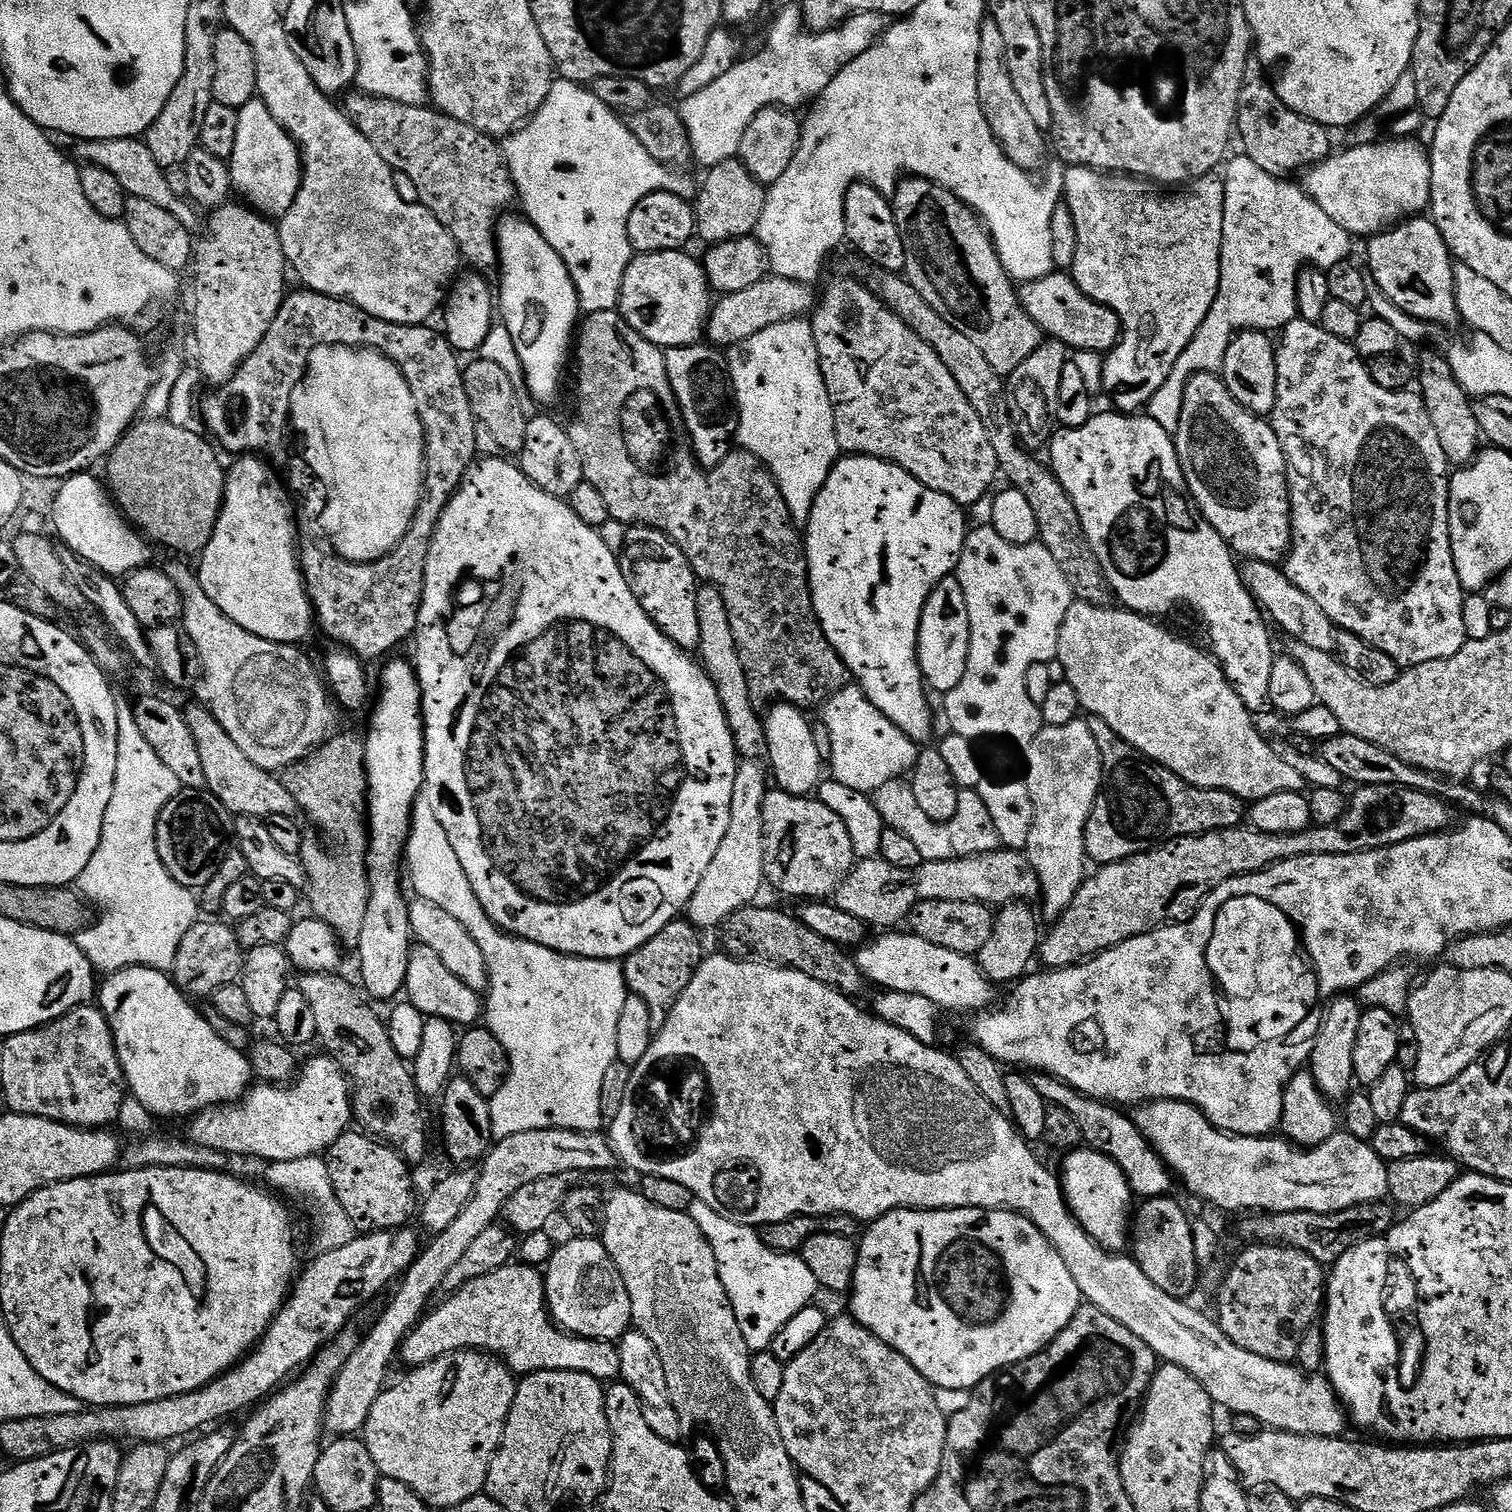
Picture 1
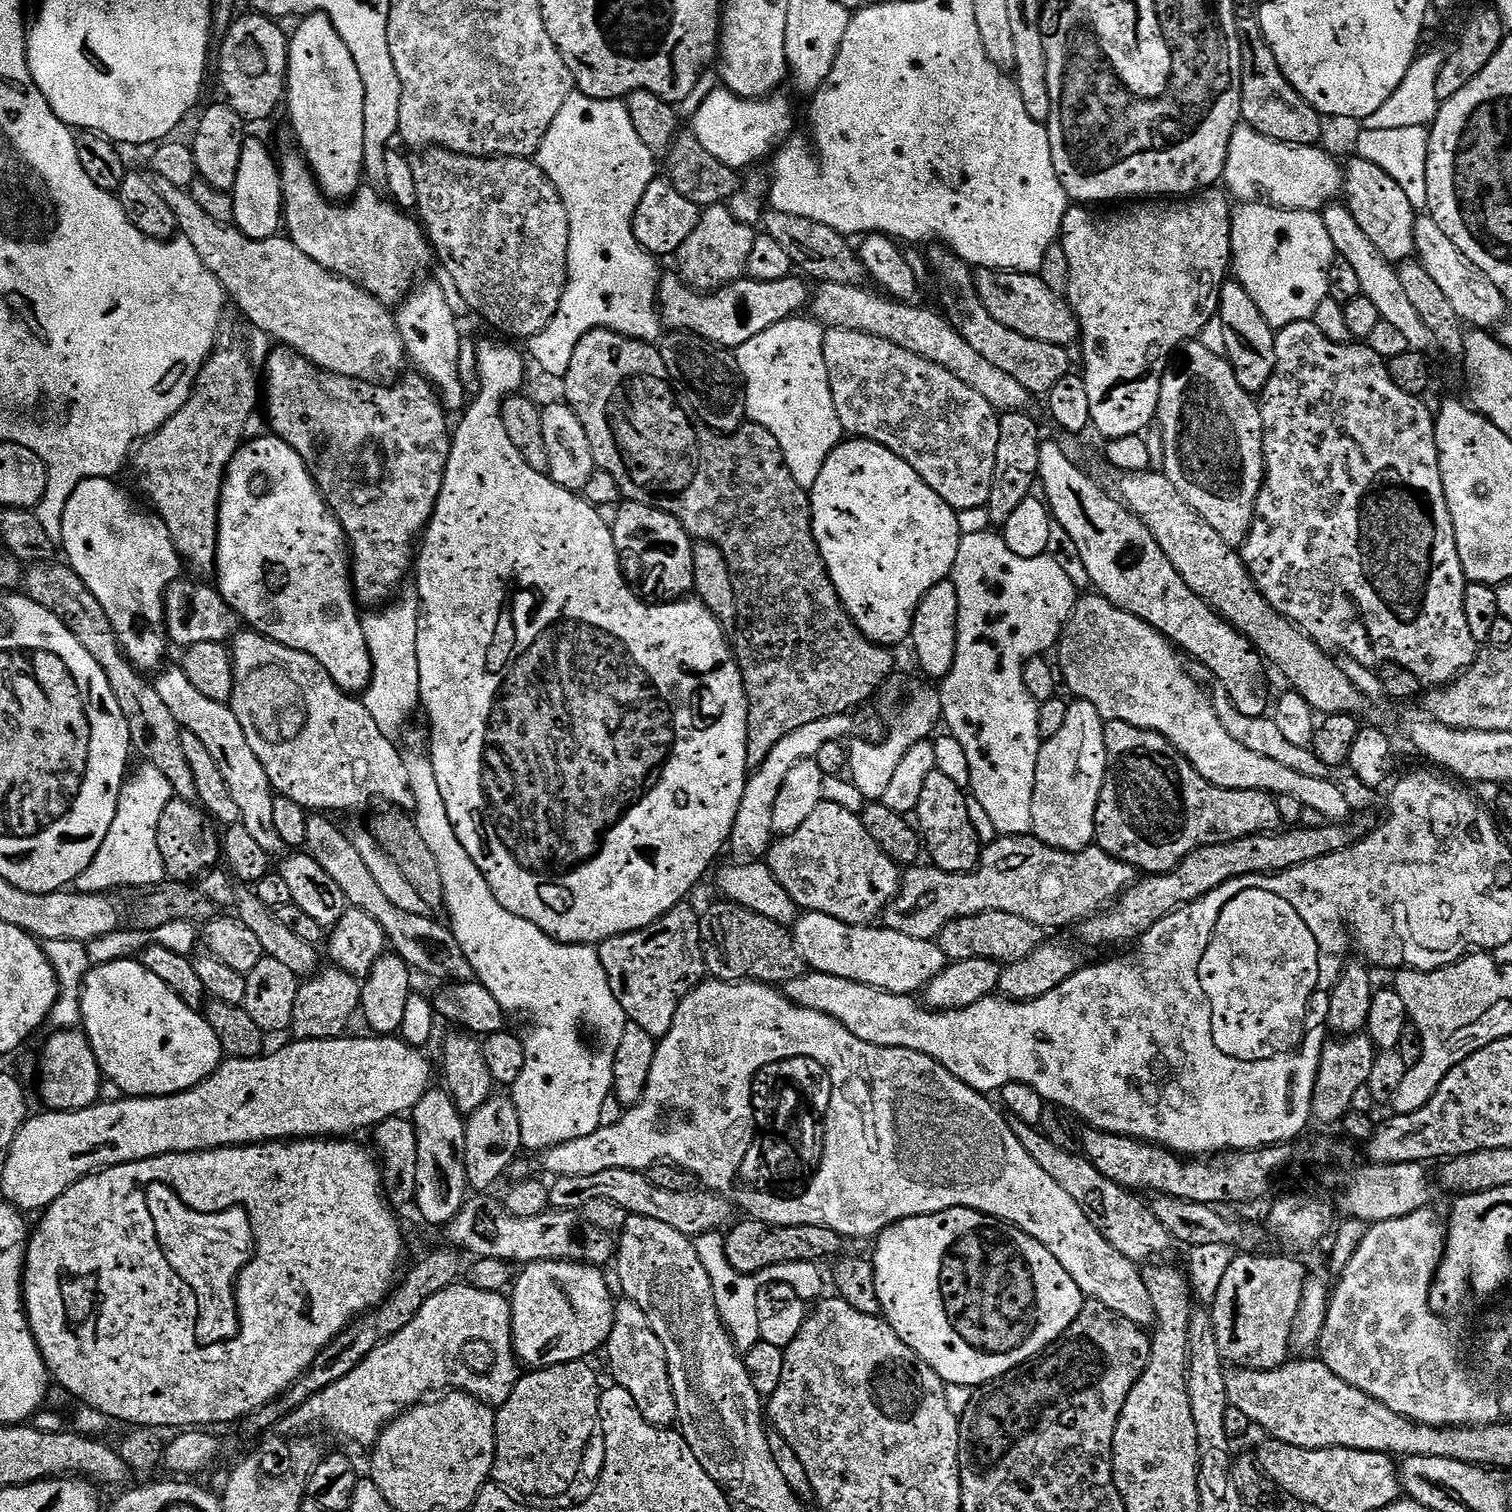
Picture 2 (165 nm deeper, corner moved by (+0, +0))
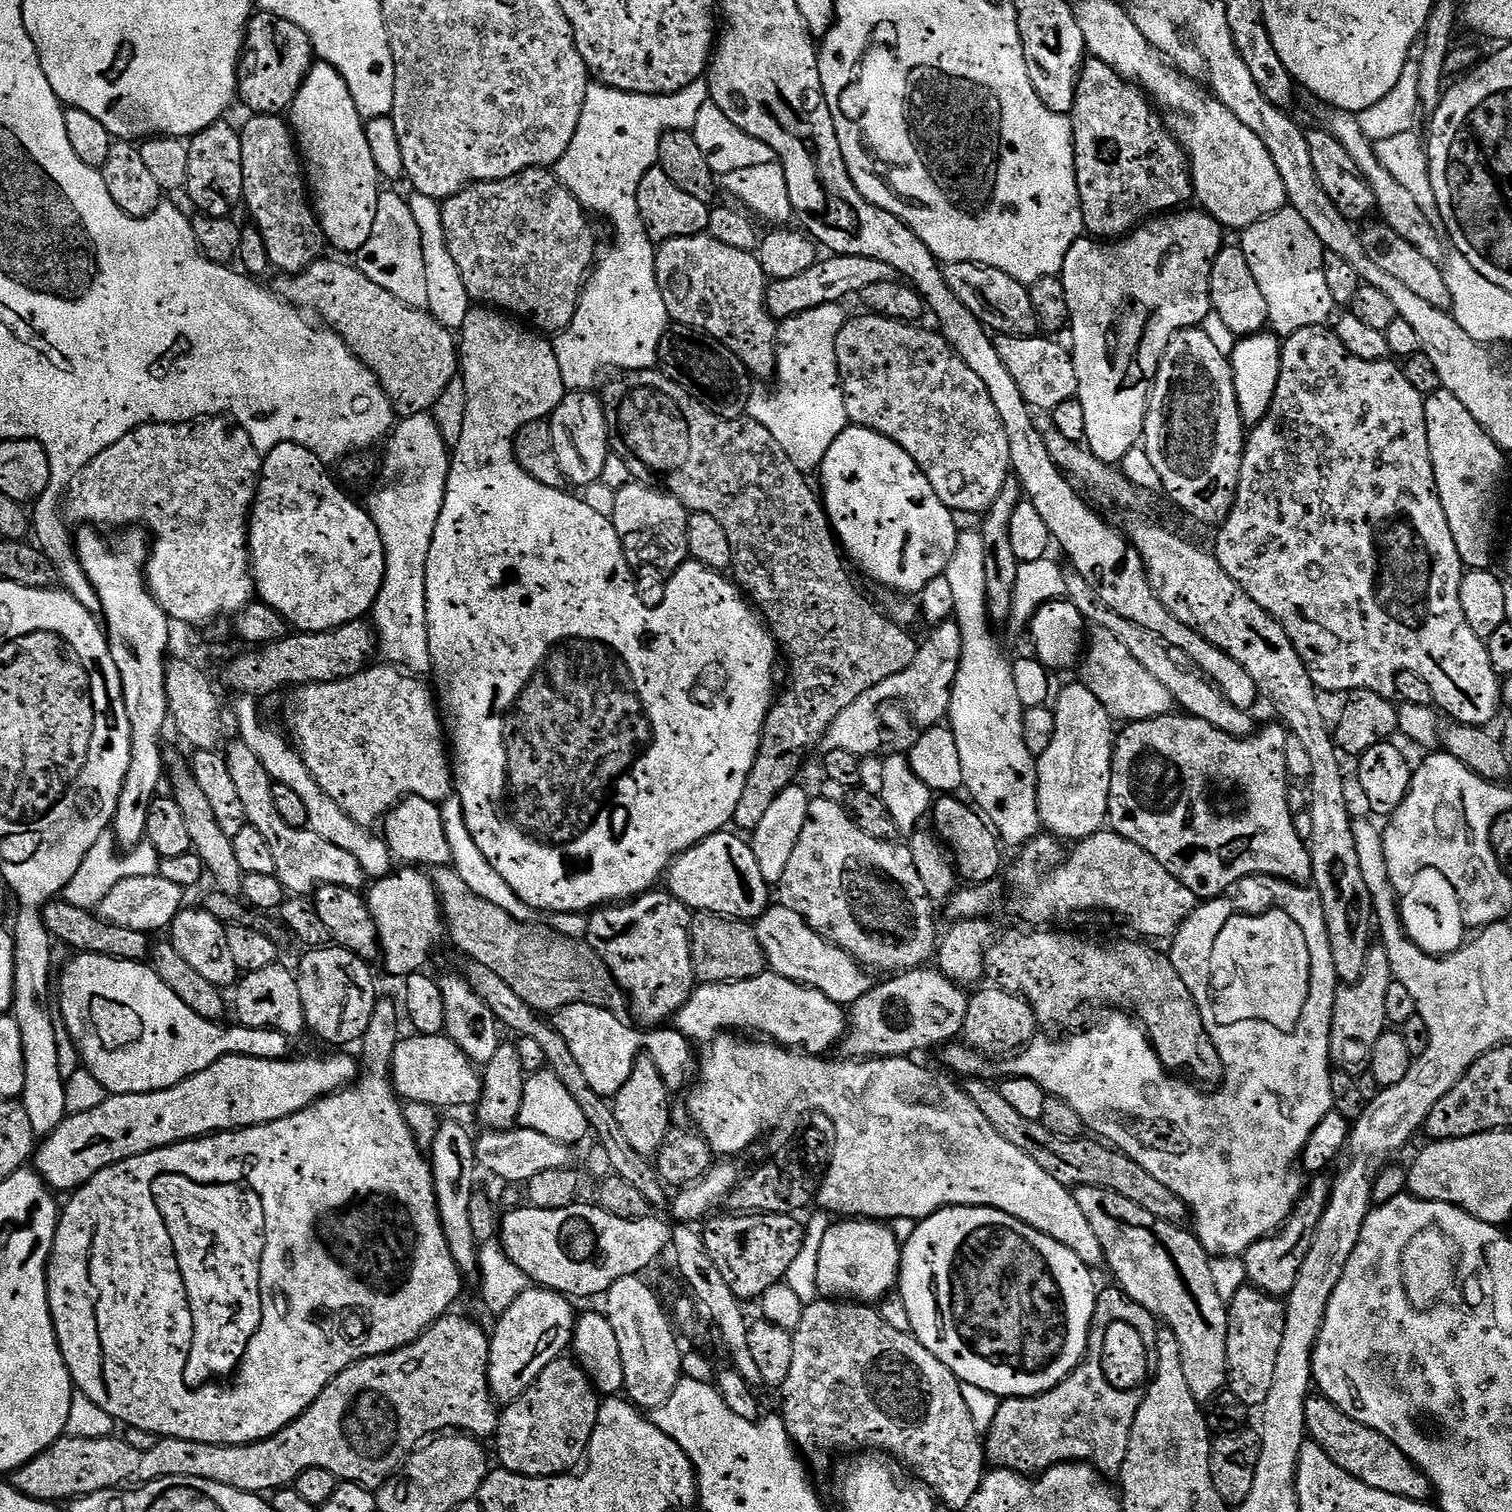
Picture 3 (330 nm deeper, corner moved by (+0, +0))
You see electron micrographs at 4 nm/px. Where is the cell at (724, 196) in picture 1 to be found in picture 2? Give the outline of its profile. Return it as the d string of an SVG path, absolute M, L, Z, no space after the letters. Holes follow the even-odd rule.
M711 204L701 211L694 234L690 234L686 242L682 242L679 252L674 257L674 263L680 267L678 269L680 279L702 292L710 292L724 287L725 284L733 284L735 280L745 275L750 250L754 250L756 245L756 237L753 225L738 222L731 207Z

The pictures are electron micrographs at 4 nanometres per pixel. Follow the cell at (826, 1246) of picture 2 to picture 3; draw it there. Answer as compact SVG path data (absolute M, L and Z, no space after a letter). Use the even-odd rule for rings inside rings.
M713 1215L703 1225L705 1228L702 1228L702 1235L706 1242L706 1254L714 1258L714 1266L718 1266L718 1271L721 1272L722 1279L726 1281L726 1286L734 1290L739 1300L749 1302L748 1300L754 1299L755 1301L770 1286L781 1283L787 1277L790 1266L794 1266L804 1245L806 1229L799 1224L796 1216L723 1215Z

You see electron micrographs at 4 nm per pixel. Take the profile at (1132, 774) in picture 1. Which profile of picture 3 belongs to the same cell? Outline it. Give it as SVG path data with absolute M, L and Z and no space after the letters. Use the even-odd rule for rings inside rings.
M1169 714L1166 716L1155 716L1149 720L1133 720L1125 723L1124 728L1119 729L1112 746L1112 773L1110 774L1110 798L1108 799L1108 819L1111 831L1118 833L1122 838L1134 842L1134 846L1142 846L1146 854L1154 854L1186 890L1190 890L1198 898L1212 900L1216 896L1223 896L1226 889L1237 884L1247 876L1276 876L1279 880L1290 880L1293 884L1303 885L1312 879L1312 863L1308 853L1307 843L1301 842L1296 833L1296 827L1292 821L1293 813L1288 805L1288 789L1290 777L1286 766L1286 742L1288 741L1285 729L1279 723L1272 724L1269 728L1257 731L1255 734L1246 737L1231 736L1214 726L1210 722L1202 722L1202 718L1194 718L1187 714ZM1212 783L1225 784L1228 788L1237 788L1244 795L1244 809L1241 812L1232 812L1229 816L1223 816L1220 812L1212 809L1208 801L1208 787Z

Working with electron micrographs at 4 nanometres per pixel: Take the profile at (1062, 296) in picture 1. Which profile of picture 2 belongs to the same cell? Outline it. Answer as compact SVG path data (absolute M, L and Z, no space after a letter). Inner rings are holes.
M981 268L975 273L978 298L982 298L982 306L990 310L990 314L1002 326L1010 326L1010 330L1018 330L1026 338L1034 338L1047 344L1068 345L1080 340L1080 323L1061 293L1050 290L1039 275L1026 272L1006 272L994 268Z

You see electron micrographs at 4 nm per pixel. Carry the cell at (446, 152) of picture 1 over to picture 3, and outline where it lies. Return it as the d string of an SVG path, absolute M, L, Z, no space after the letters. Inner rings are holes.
M527 168L518 176L467 184L461 192L448 197L447 200L441 203L440 213L442 214L442 226L446 230L446 242L448 243L450 256L454 258L454 262L458 266L462 283L466 288L466 294L469 295L472 302L480 306L491 306L505 314L511 314L544 334L559 334L567 330L574 318L576 308L580 304L580 294L583 292L585 284L588 283L588 277L593 271L594 261L598 256L598 247L596 248L596 240L592 237L592 228L588 225L589 217L586 215L584 207L580 205L578 198L574 198L574 194L570 194L570 190L566 190L566 186L562 186L562 182L556 179L555 171Z

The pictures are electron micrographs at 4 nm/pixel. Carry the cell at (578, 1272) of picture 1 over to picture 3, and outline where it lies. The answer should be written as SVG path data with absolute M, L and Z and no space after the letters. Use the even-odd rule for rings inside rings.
M529 1286L512 1303L510 1310L506 1310L495 1321L496 1329L491 1329L488 1341L490 1346L488 1381L493 1397L501 1405L511 1404L516 1397L522 1395L526 1390L530 1390L530 1386L538 1378L538 1374L542 1374L542 1370L546 1370L546 1366L550 1366L550 1362L561 1359L567 1353L564 1352L567 1348L569 1351L576 1335L576 1321L578 1319L578 1312L572 1309L572 1304L573 1301L569 1297L563 1296L561 1292L552 1292L548 1288L539 1286Z

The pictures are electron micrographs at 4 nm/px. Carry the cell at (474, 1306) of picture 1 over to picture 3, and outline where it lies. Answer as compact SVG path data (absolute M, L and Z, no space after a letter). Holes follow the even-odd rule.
M441 1316L412 1344L393 1352L384 1352L381 1356L359 1360L339 1372L297 1420L257 1444L211 1444L160 1438L154 1450L134 1450L134 1446L122 1438L63 1435L49 1448L42 1450L42 1454L11 1473L10 1483L30 1498L49 1502L68 1502L102 1490L149 1484L158 1478L206 1478L206 1482L234 1486L234 1490L271 1494L277 1488L289 1487L302 1470L325 1468L336 1476L337 1481L349 1480L379 1490L417 1448L445 1430L477 1438L495 1437L496 1428L500 1425L500 1412L488 1381L489 1339L487 1331L483 1332L474 1321L464 1316Z

